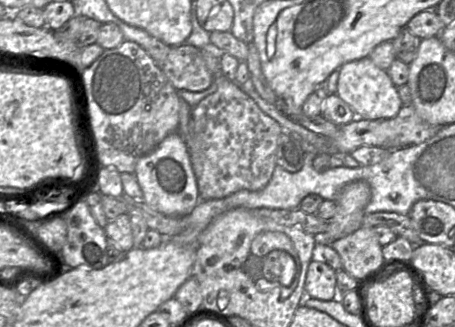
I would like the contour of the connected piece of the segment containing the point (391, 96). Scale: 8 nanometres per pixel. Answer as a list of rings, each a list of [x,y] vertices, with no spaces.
[[[369,57],[344,64],[339,69],[337,95],[354,111],[356,118],[385,120],[398,115],[402,100],[387,71],[376,66]]]

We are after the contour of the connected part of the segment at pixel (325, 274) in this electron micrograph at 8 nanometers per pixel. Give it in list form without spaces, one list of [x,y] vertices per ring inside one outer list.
[[[312,259],[308,266],[304,290],[315,299],[338,299],[336,271],[326,262]]]

